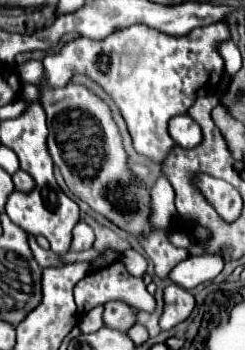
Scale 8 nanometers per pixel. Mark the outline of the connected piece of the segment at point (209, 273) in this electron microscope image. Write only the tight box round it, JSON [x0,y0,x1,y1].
[169,256,223,290]

